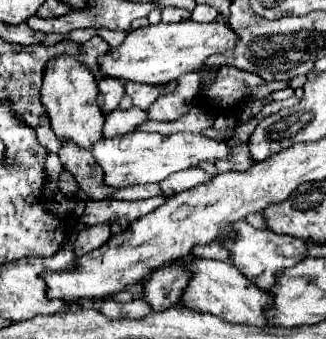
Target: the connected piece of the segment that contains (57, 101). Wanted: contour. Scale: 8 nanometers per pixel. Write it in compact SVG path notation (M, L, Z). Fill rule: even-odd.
M56 56L48 60L40 92L42 104L50 116L52 130L60 140L74 140L74 144L80 148L92 148L92 144L102 138L104 116L96 100L96 78L86 68L86 64L78 62L74 56Z

